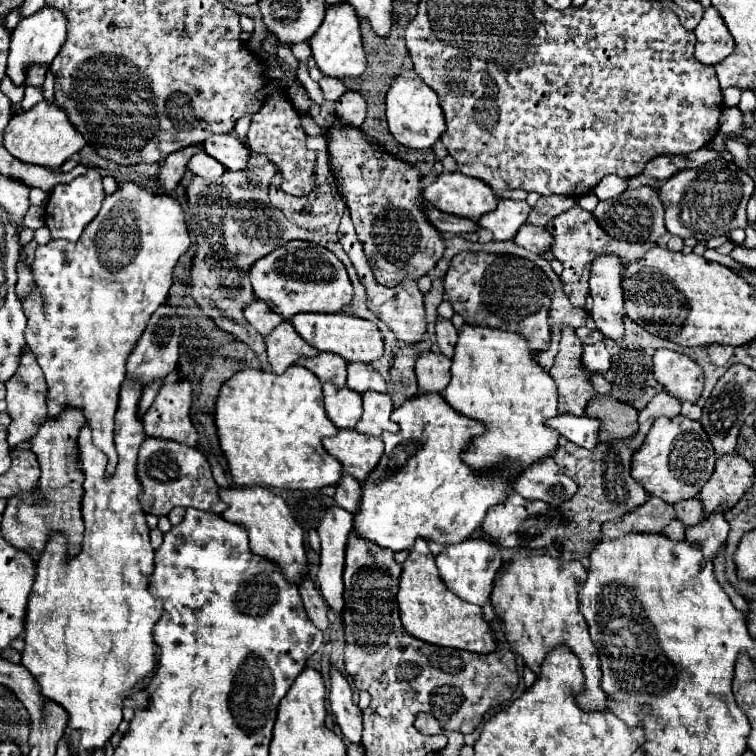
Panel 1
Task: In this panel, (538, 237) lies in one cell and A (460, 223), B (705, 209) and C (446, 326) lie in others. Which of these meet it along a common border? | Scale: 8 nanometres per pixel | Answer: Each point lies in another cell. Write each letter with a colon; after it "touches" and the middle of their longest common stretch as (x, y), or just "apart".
A: apart
B: apart
C: apart

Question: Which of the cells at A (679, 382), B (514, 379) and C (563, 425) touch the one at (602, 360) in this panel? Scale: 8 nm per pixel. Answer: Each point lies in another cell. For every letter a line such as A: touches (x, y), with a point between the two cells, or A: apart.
A: apart
B: apart
C: apart

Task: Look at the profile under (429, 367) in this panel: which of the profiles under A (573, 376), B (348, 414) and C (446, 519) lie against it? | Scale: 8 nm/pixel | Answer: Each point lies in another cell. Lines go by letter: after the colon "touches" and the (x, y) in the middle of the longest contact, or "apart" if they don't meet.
A: apart
B: apart
C: touches (433, 392)

